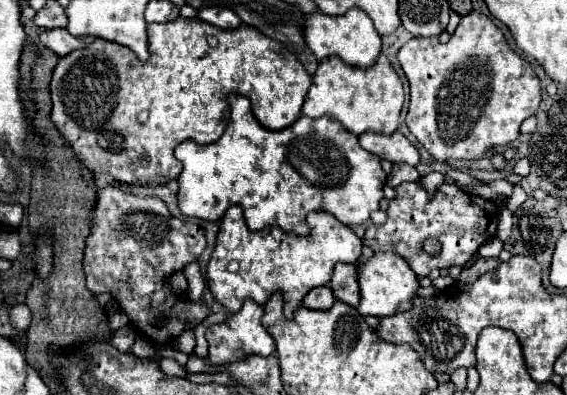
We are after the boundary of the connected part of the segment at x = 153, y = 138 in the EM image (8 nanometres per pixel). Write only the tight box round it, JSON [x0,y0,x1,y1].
[51,17,311,185]

